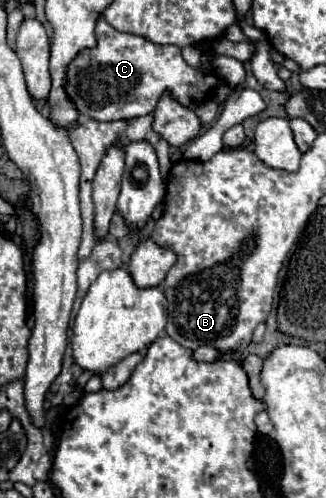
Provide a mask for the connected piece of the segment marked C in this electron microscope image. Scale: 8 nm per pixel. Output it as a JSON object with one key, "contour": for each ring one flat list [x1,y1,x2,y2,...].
{"contour":[[104,17,96,23,96,49,82,51,68,65,66,93,82,115,98,121,136,119,154,111,160,95,170,89,182,105,192,105,200,99,212,99,224,83,212,67,190,67,178,47,156,45,134,33,116,31]]}

